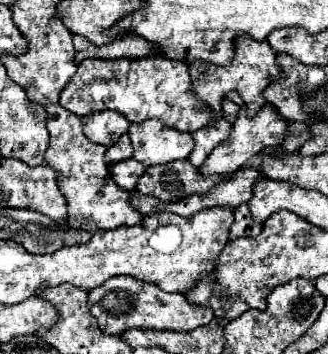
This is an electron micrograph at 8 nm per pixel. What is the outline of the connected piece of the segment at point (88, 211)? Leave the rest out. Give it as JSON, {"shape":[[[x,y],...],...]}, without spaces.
{"shape":[[[50,104],[48,112],[48,130],[50,146],[46,150],[46,164],[54,168],[56,182],[60,192],[68,202],[68,224],[76,230],[111,230],[118,226],[134,226],[142,220],[142,214],[130,206],[130,196],[110,178],[104,152],[106,146],[90,142],[82,132],[82,118],[70,114],[60,104]]]}

